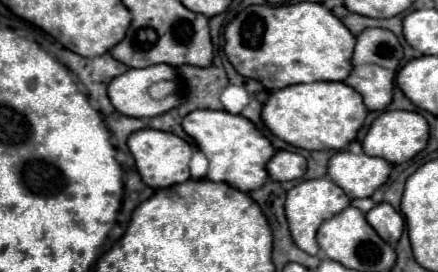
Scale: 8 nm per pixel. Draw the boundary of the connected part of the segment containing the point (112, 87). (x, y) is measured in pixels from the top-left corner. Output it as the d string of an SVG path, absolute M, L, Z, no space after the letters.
M150 65L146 69L128 69L126 73L114 77L108 85L108 97L116 111L128 117L156 117L172 107L176 107L182 97L170 95L160 101L152 99L148 95L148 89L152 83L158 83L162 79L176 77L174 67L170 65Z

